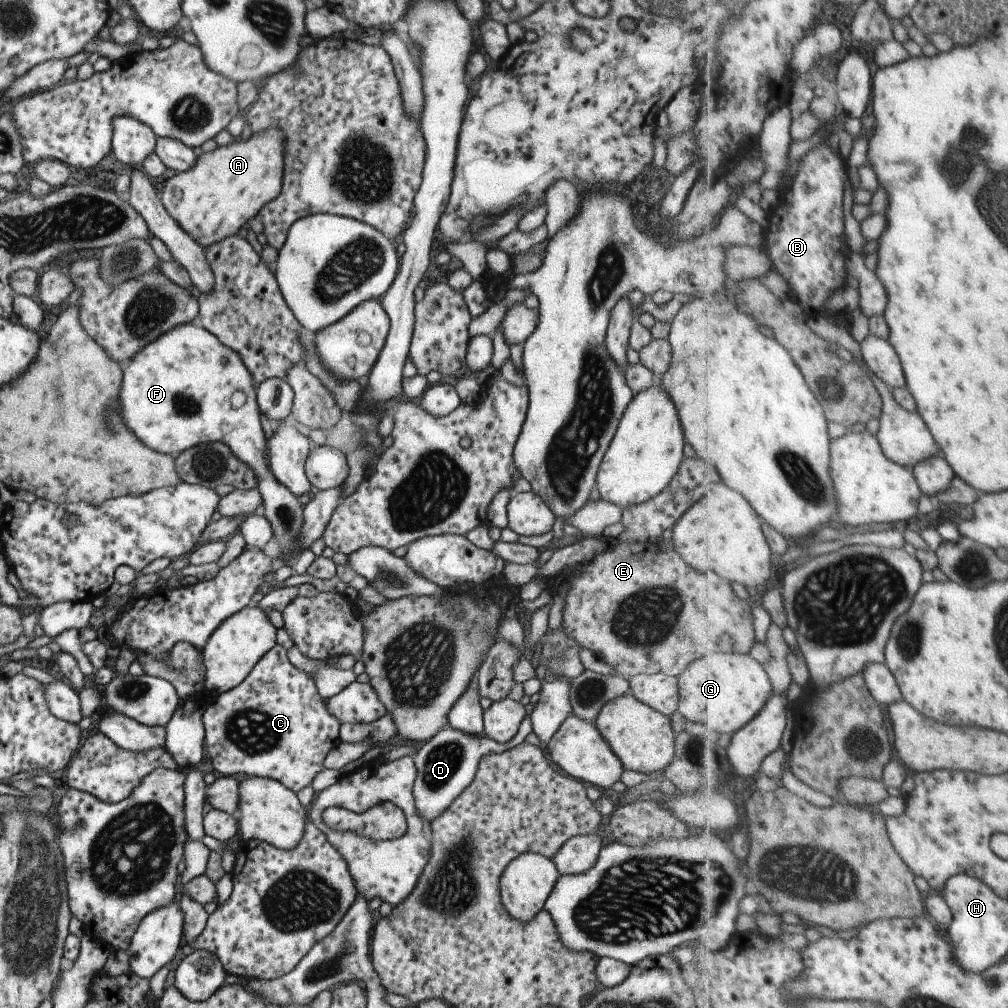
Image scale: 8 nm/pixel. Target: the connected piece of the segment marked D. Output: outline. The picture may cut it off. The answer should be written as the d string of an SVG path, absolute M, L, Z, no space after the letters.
M532 703L524 706L526 708L526 717L522 720L520 726L518 726L516 736L509 742L506 742L506 744L500 744L487 735L472 736L468 732L464 734L464 732L456 730L454 726L446 724L432 740L428 740L428 742L420 745L418 754L413 757L417 768L417 775L412 787L412 794L414 794L414 802L416 802L416 812L427 821L427 827L474 780L478 766L480 766L480 760L484 756L504 752L525 741L525 738L532 733L530 712L532 712L534 707L535 704Z

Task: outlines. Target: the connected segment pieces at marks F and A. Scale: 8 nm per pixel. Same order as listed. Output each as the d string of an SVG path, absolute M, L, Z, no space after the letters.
M197 321L192 323L182 324L180 326L174 327L170 329L166 333L162 333L160 338L153 340L150 344L147 344L134 358L130 359L130 364L126 366L126 370L124 370L122 375L122 386L120 386L120 394L118 394L118 402L120 402L120 412L122 412L122 420L124 420L124 424L128 426L128 430L130 432L134 432L136 434L136 438L142 444L146 444L148 448L152 448L152 450L162 452L164 454L172 455L173 457L177 457L184 450L188 450L188 448L192 448L193 446L198 446L202 443L209 442L223 442L230 448L232 454L245 462L252 468L252 472L256 474L256 478L258 478L258 492L260 492L260 496L262 496L262 506L264 506L264 516L268 519L268 522L271 524L271 528L273 529L274 538L276 538L276 542L278 542L278 558L277 565L286 565L291 566L295 564L298 557L301 555L302 548L300 548L300 536L302 536L302 522L304 522L304 516L302 516L303 505L300 504L298 500L296 500L297 496L294 496L284 484L280 484L274 475L272 474L271 468L268 468L268 454L266 451L266 436L263 436L262 424L260 422L260 414L258 405L257 405L257 385L250 374L248 368L246 368L246 364L244 364L244 360L240 358L240 354L238 352L232 350L232 348L228 348L228 346L224 346L214 334L208 332L206 328L204 328L201 324L197 323Z
M268 128L242 142L232 141L216 150L199 152L198 160L186 172L166 180L160 198L166 212L184 234L210 248L216 242L236 236L265 204L282 190L286 134L280 128Z

